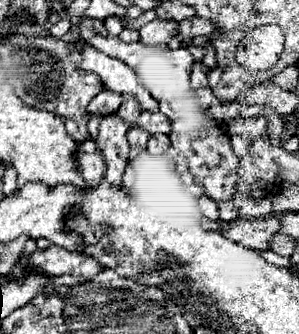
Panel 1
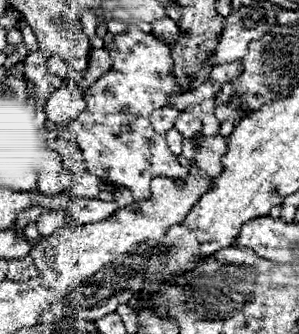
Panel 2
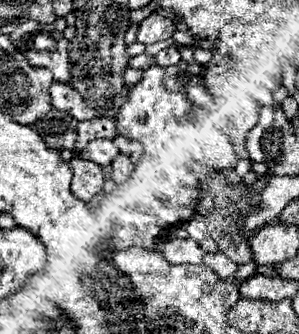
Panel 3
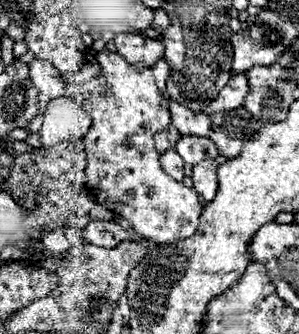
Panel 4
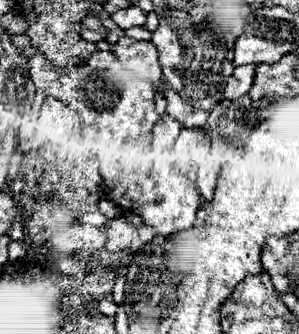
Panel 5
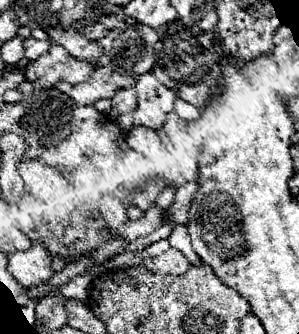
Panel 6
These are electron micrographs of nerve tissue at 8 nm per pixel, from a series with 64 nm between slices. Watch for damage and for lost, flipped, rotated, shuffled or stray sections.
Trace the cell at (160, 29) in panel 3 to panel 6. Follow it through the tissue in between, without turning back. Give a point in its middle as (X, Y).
(14, 51)

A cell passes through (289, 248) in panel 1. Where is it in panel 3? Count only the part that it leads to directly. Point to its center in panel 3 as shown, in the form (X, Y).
(227, 269)

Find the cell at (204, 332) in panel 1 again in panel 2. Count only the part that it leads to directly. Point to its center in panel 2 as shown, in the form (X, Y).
(111, 326)

